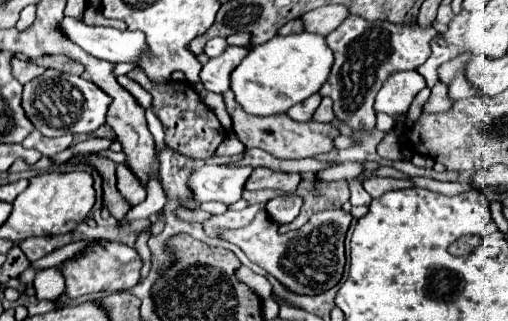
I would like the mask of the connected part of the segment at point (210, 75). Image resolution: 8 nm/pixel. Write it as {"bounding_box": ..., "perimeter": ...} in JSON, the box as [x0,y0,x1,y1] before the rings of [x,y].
{"bounding_box":[200,47,246,93],"perimeter":[[[228,47],[222,55],[210,59],[200,73],[200,79],[208,91],[224,93],[230,89],[230,73],[246,57],[246,47]]]}

